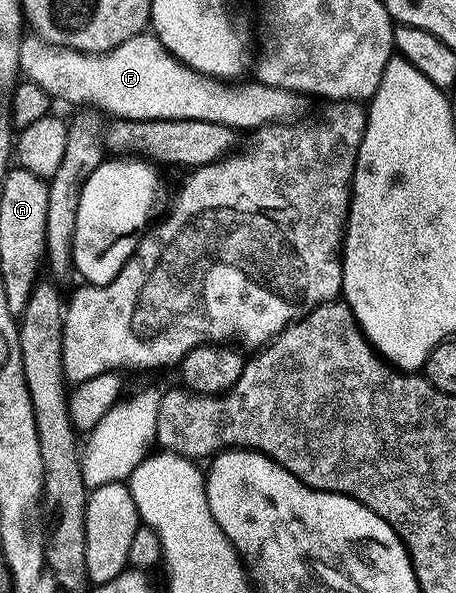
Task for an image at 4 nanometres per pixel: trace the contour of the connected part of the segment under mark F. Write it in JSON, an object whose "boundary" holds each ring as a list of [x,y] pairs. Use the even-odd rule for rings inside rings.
{"boundary":[[[143,31],[132,39],[120,43],[107,53],[81,53],[78,49],[64,49],[60,45],[49,45],[43,37],[37,35],[23,36],[20,43],[20,73],[25,80],[44,87],[51,99],[58,97],[70,105],[78,107],[93,107],[103,114],[123,121],[220,121],[235,131],[247,129],[253,131],[263,125],[275,123],[294,123],[302,113],[303,94],[293,93],[290,89],[281,89],[271,85],[253,83],[239,93],[225,89],[225,84],[215,78],[207,77],[205,73],[196,73],[187,65],[177,61],[160,43],[153,32]]]}

